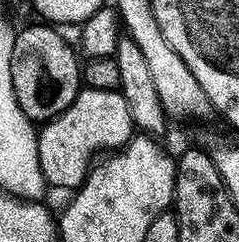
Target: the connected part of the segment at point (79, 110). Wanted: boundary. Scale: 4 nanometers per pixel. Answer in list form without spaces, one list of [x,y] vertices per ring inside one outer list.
[[[83,87],[72,102],[72,106],[68,106],[68,110],[61,112],[55,120],[45,121],[38,132],[40,170],[47,185],[51,189],[81,188],[82,183],[86,181],[86,175],[90,173],[95,163],[94,155],[97,152],[106,154],[111,150],[125,148],[135,132],[128,102],[124,102],[121,91],[109,92]]]

